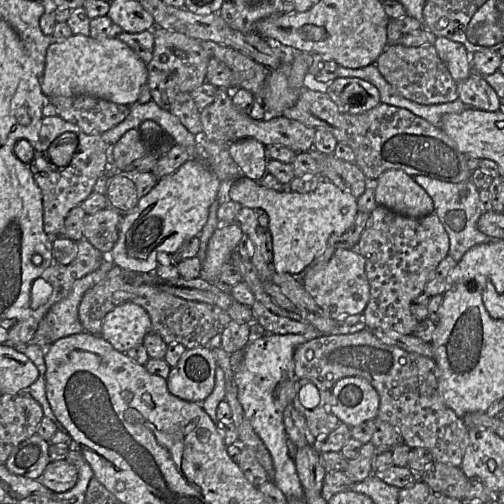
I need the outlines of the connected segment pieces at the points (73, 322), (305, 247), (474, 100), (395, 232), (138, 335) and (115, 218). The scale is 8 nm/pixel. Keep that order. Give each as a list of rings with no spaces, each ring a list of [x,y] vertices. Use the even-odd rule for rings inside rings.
[[[108,260],[94,273],[77,280],[68,295],[55,303],[40,321],[30,344],[47,349],[61,338],[83,332],[78,314],[82,297],[87,290],[102,281],[114,265],[112,260]]]
[[[242,175],[231,182],[229,199],[242,207],[261,208],[268,214],[268,230],[271,233],[273,246],[272,270],[276,273],[289,273],[294,276],[301,276],[328,244],[334,244],[352,226],[358,213],[357,198],[327,179],[323,180],[314,191],[299,193],[288,190],[287,186],[283,191],[267,189],[259,181]]]
[[[475,71],[466,79],[457,82],[457,92],[458,99],[469,107],[489,112],[501,109],[501,98],[483,76]]]
[[[378,205],[370,213],[355,247],[365,260],[370,286],[369,300],[361,314],[366,329],[411,335],[418,321],[410,312],[410,304],[423,293],[432,273],[448,255],[449,247],[449,236],[436,214],[411,218]]]
[[[132,302],[123,303],[111,310],[104,318],[100,336],[117,351],[125,353],[143,343],[144,337],[151,332],[151,319],[147,311]]]
[[[110,209],[86,216],[83,234],[95,248],[103,254],[110,254],[118,240],[123,217]]]

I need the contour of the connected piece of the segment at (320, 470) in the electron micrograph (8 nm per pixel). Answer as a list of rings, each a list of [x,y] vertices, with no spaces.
[[[305,446],[297,448],[294,457],[296,472],[304,491],[316,494],[321,494],[326,474],[319,455],[311,446]]]

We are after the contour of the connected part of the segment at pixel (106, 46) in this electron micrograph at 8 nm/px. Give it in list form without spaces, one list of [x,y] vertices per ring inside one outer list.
[[[72,35],[63,41],[54,41],[48,47],[40,83],[48,99],[87,94],[131,106],[138,101],[140,91],[147,83],[147,69],[140,57],[121,40]]]

